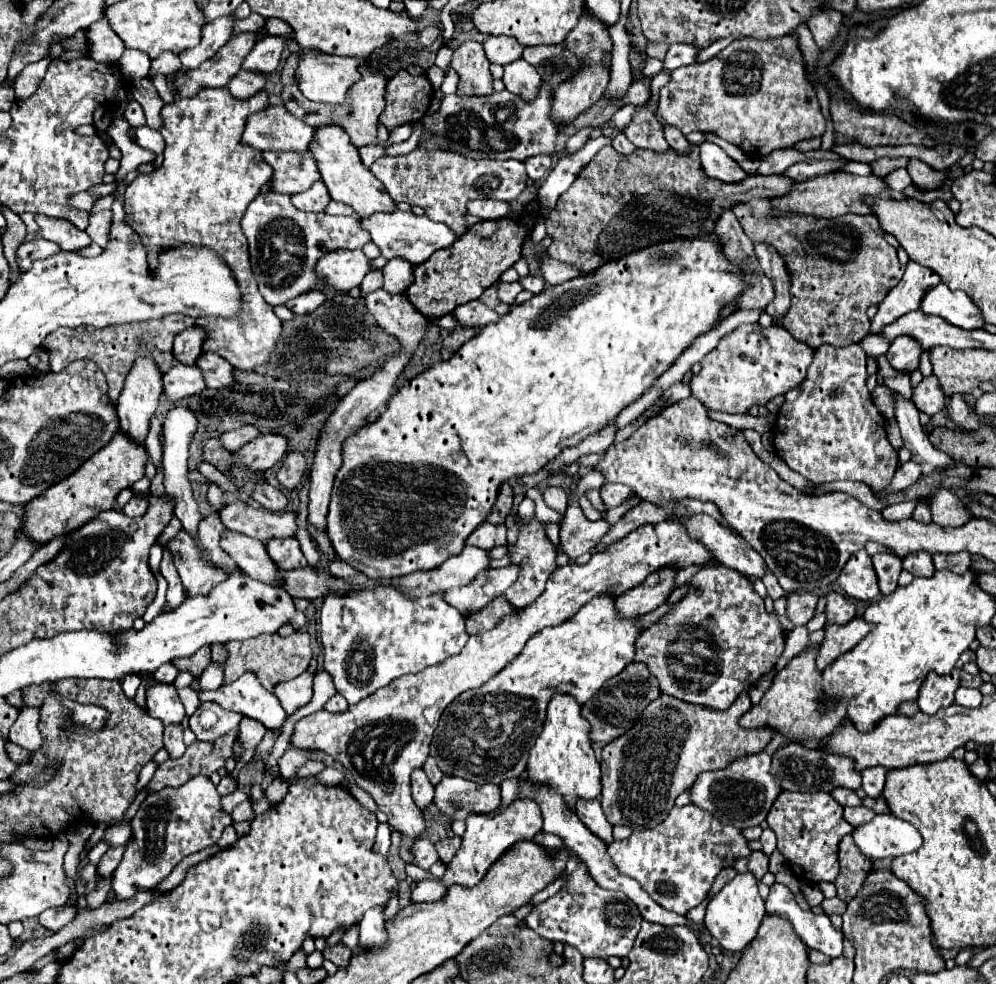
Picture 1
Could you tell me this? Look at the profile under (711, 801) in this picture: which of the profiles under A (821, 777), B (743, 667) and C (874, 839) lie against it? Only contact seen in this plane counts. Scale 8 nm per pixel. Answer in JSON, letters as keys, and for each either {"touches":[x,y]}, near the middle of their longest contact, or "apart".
{"A":{"touches":[772,775]},"B":"apart","C":"apart"}

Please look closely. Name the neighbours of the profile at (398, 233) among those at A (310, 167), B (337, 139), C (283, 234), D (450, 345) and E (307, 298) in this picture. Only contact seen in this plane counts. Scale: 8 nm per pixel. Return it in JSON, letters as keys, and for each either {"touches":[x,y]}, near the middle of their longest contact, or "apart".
{"A":"apart","B":{"touches":[377,212]},"C":{"touches":[365,229]},"D":"apart","E":"apart"}

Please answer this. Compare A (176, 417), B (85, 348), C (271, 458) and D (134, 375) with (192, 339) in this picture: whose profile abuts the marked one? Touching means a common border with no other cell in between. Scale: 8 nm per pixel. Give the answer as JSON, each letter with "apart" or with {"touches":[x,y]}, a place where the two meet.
{"A":"apart","B":{"touches":[175,338]},"C":"apart","D":"apart"}

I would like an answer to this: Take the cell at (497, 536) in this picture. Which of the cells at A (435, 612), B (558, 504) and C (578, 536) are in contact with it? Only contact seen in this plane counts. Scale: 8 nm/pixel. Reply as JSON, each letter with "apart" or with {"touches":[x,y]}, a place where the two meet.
{"A":"apart","B":"apart","C":"apart"}

